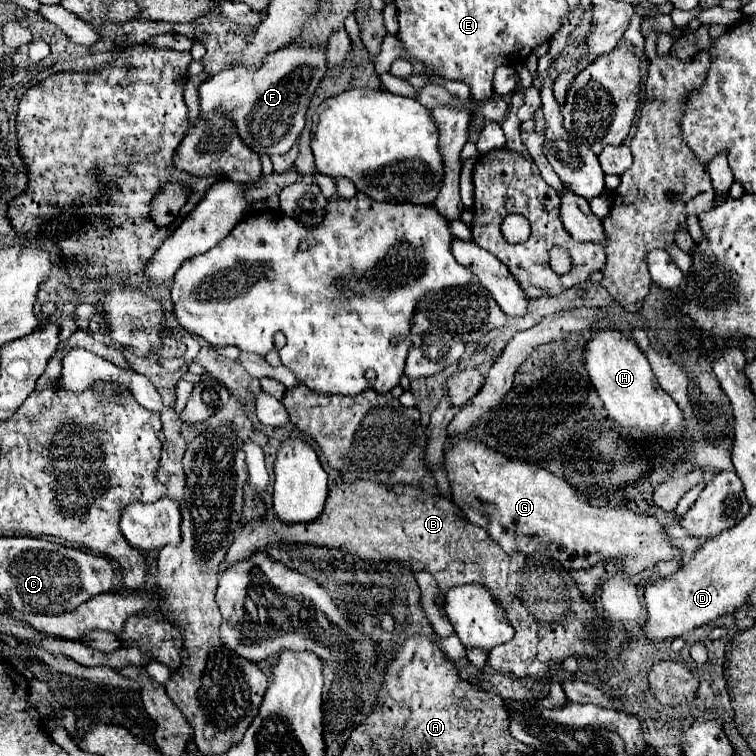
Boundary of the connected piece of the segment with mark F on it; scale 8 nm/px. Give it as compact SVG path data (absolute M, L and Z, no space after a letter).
M292 42L292 44L284 46L282 50L276 50L274 54L264 58L254 68L234 66L234 68L228 68L228 70L222 70L222 72L210 76L200 86L200 110L204 114L210 114L216 108L226 110L232 116L232 120L236 122L238 134L254 152L268 154L268 156L270 154L286 154L304 128L304 116L306 116L310 98L316 92L318 84L322 82L326 70L328 70L328 64L326 64L326 48L324 46L302 46L298 42Z

